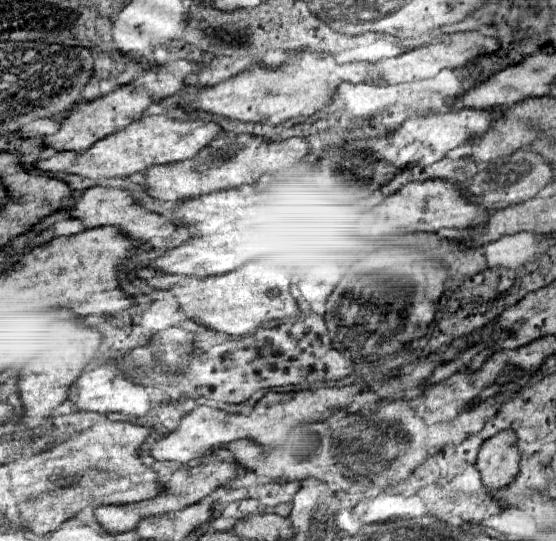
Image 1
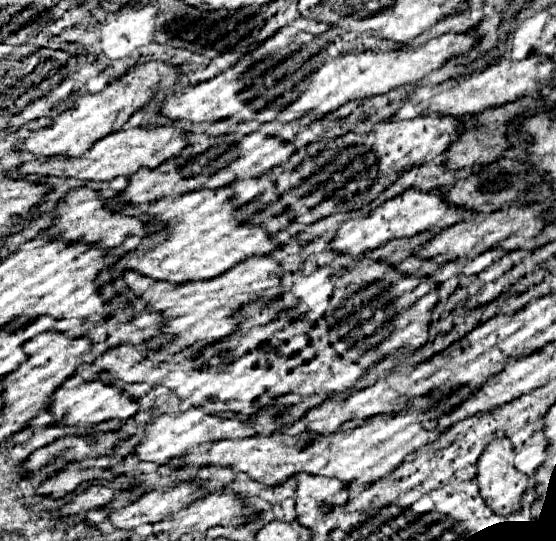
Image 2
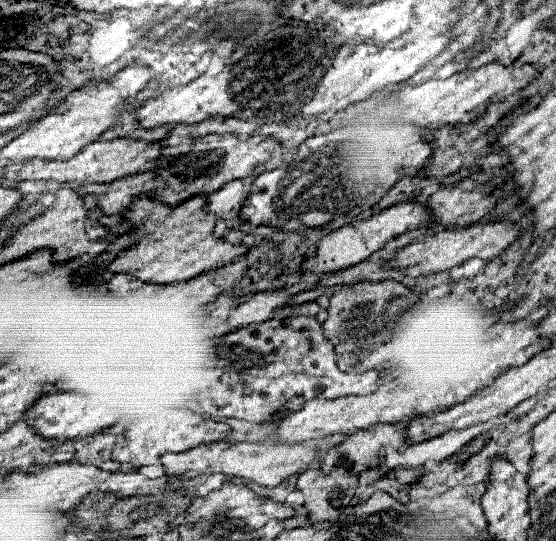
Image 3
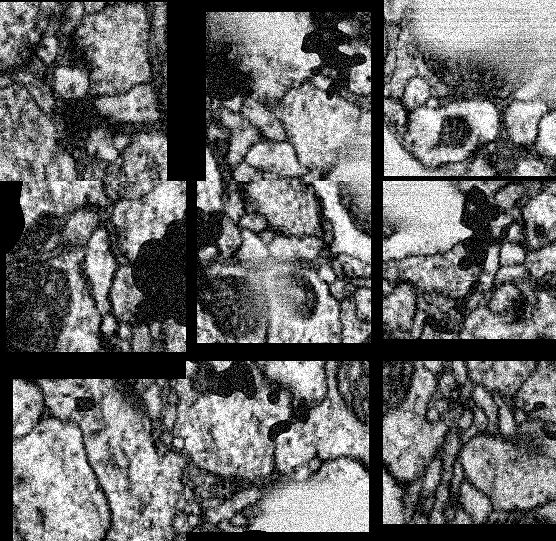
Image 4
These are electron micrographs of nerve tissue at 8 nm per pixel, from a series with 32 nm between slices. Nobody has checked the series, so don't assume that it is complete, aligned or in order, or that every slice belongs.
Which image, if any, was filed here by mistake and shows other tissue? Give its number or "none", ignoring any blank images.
4

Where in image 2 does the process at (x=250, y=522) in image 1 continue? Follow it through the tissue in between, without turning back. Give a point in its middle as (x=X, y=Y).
(x=284, y=537)

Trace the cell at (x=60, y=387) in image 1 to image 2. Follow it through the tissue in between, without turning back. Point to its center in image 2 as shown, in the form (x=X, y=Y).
(x=54, y=356)

